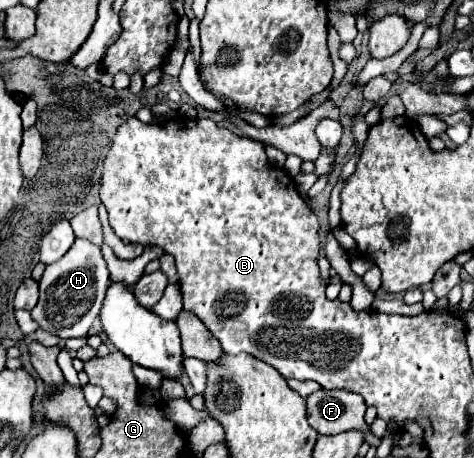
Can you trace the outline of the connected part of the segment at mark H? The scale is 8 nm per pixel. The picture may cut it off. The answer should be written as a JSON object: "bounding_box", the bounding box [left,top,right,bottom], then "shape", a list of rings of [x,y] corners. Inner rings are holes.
{"bounding_box":[31,238,109,338],"shape":[[[77,238],[71,252],[47,266],[39,280],[39,302],[31,310],[35,322],[47,330],[57,334],[59,338],[85,338],[93,320],[99,316],[105,292],[109,288],[109,270],[103,260],[101,248],[91,244],[89,240]]]}

